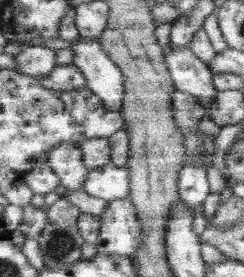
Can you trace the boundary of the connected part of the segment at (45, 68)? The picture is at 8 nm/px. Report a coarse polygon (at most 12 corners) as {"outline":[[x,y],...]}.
{"outline":[[53,43],[28,46],[16,56],[17,70],[48,76],[57,67]]}

